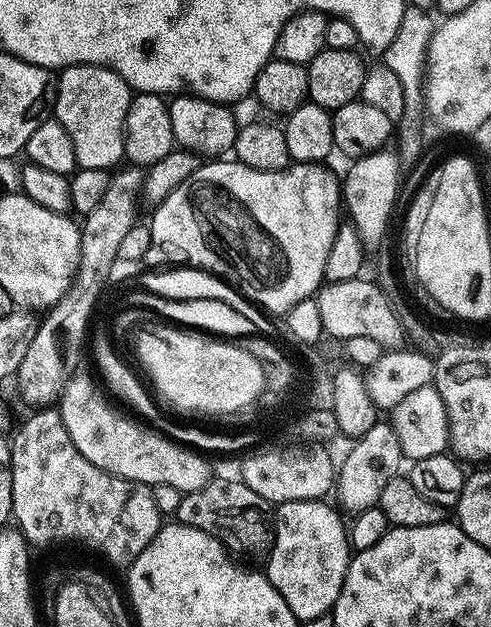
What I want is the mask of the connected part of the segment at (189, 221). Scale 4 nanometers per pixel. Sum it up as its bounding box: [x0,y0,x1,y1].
[146,164,341,312]

